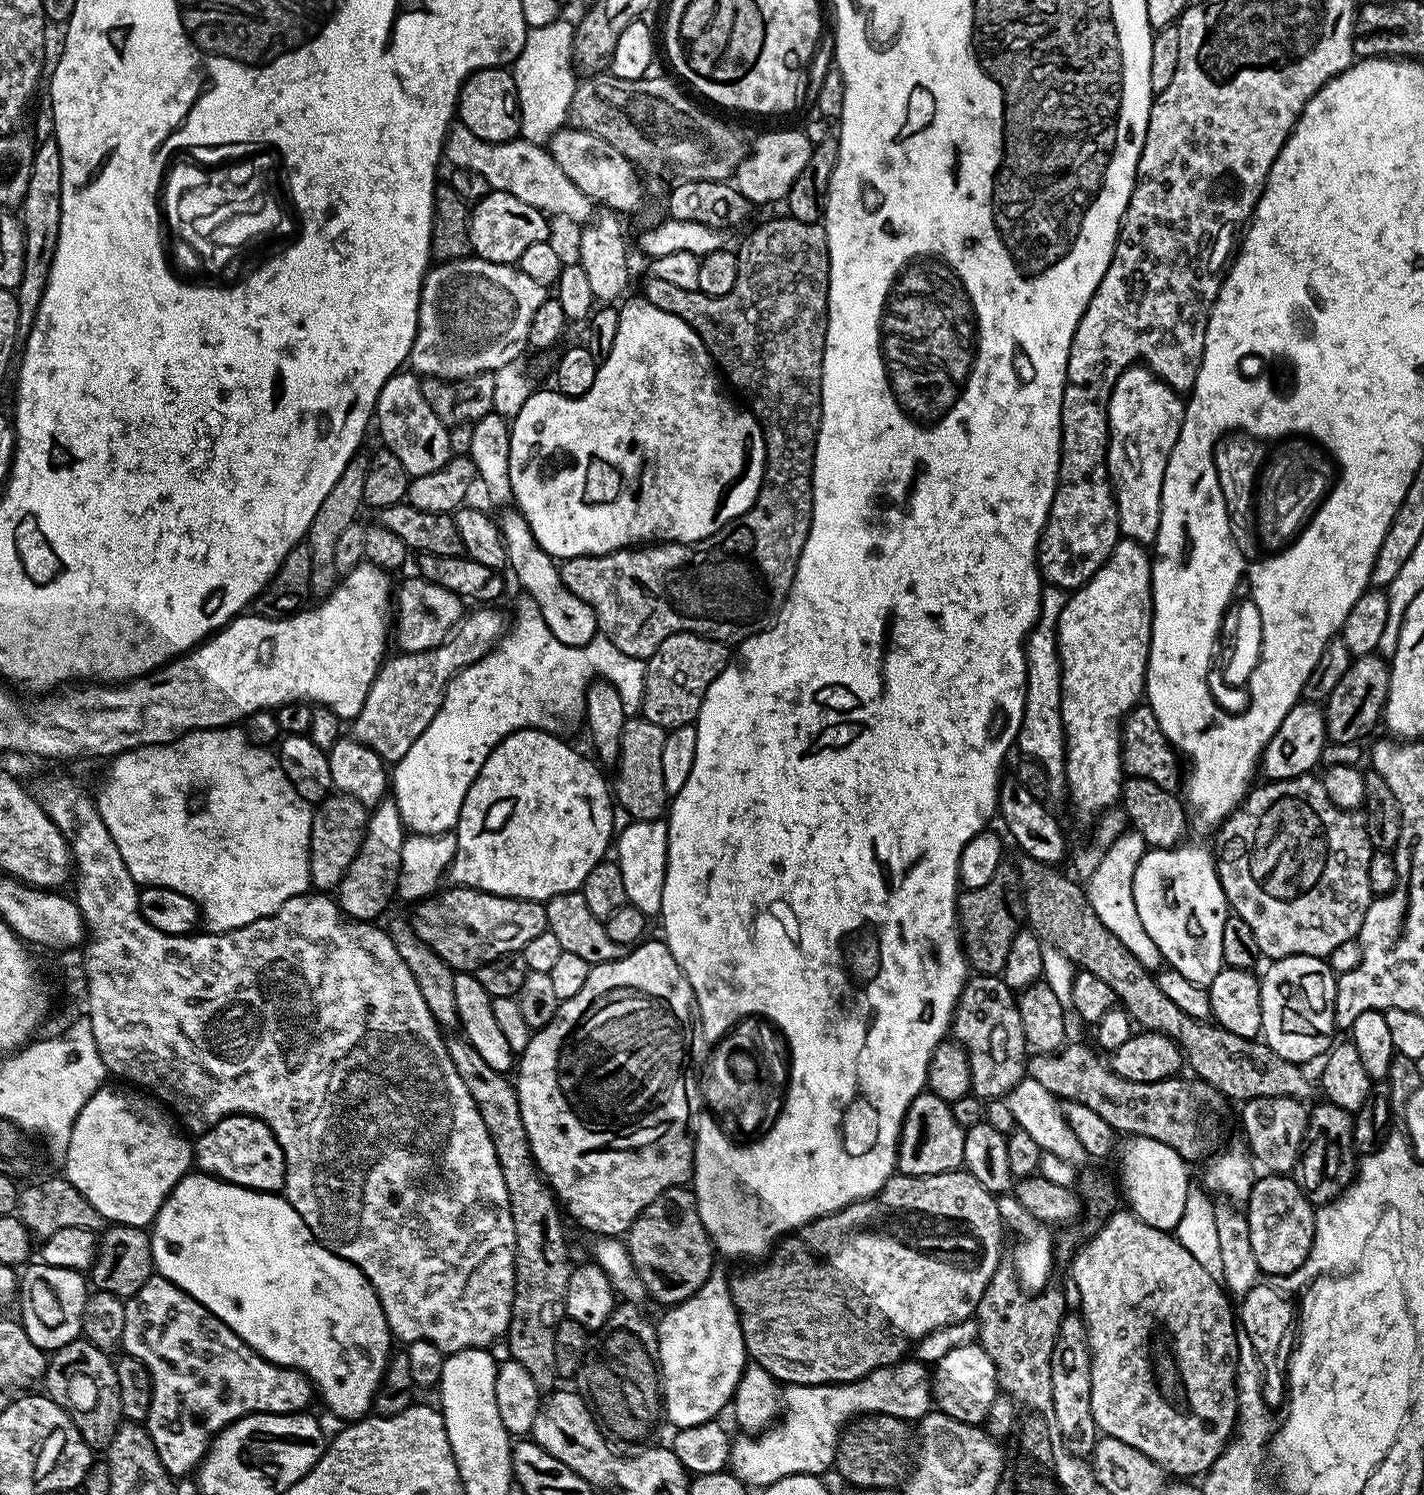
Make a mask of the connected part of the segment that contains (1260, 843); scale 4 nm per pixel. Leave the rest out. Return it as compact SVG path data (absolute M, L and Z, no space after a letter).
M1315 775L1295 776L1289 780L1273 780L1264 782L1261 788L1253 787L1241 800L1239 808L1235 808L1224 820L1224 823L1214 833L1214 859L1216 861L1216 873L1220 879L1222 890L1228 899L1229 909L1242 918L1242 922L1250 925L1250 931L1254 934L1260 947L1260 956L1272 962L1284 962L1289 958L1328 958L1331 957L1342 942L1356 940L1360 935L1360 927L1366 918L1366 910L1372 905L1374 895L1370 888L1369 869L1370 860L1374 851L1368 829L1370 827L1365 813L1360 810L1349 810L1334 806L1324 789L1323 779Z

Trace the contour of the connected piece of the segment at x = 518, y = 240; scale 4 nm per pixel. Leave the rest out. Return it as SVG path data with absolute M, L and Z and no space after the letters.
M489 190L486 198L475 201L470 208L468 237L472 243L472 252L486 262L515 265L520 255L534 246L534 242L549 239L548 223L550 220L545 213L514 198L514 194Z

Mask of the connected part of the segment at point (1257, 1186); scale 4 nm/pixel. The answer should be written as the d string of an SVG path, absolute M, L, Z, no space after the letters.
M1264 1174L1264 1177L1253 1179L1252 1189L1246 1201L1246 1215L1250 1226L1250 1247L1254 1249L1254 1259L1258 1261L1261 1273L1265 1277L1279 1278L1289 1276L1306 1262L1314 1242L1316 1229L1316 1208L1306 1198L1306 1194L1288 1174Z

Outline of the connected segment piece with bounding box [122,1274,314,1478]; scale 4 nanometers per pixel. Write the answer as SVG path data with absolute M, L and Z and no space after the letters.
M153 1274L146 1282L146 1286L142 1286L142 1290L138 1290L138 1294L124 1300L124 1309L126 1310L126 1326L122 1330L122 1338L124 1339L122 1348L127 1355L143 1362L146 1370L150 1370L152 1401L150 1402L150 1414L146 1421L146 1427L154 1442L154 1450L158 1450L158 1458L162 1462L162 1466L166 1466L166 1470L174 1478L191 1477L195 1473L205 1452L208 1451L208 1445L211 1444L213 1436L222 1431L227 1424L233 1424L235 1420L240 1420L243 1416L253 1416L255 1412L273 1412L274 1414L303 1412L309 1407L307 1404L311 1402L312 1396L314 1400L312 1381L309 1380L305 1372L299 1372L296 1368L281 1368L279 1364L272 1364L269 1360L262 1359L250 1345L242 1342L242 1338L238 1338L238 1334L234 1334L234 1330L230 1330L230 1326L226 1326L214 1313L206 1310L206 1306L202 1306L190 1294L186 1294L178 1286L174 1286L164 1276Z

